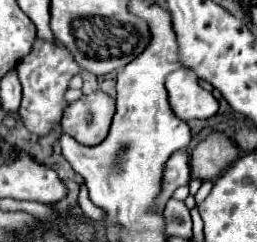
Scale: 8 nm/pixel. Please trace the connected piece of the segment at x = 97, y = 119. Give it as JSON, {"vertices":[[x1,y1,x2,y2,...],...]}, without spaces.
{"vertices":[[89,93,73,101,61,119,63,133,83,145,97,145,107,137,115,101,105,93]]}

